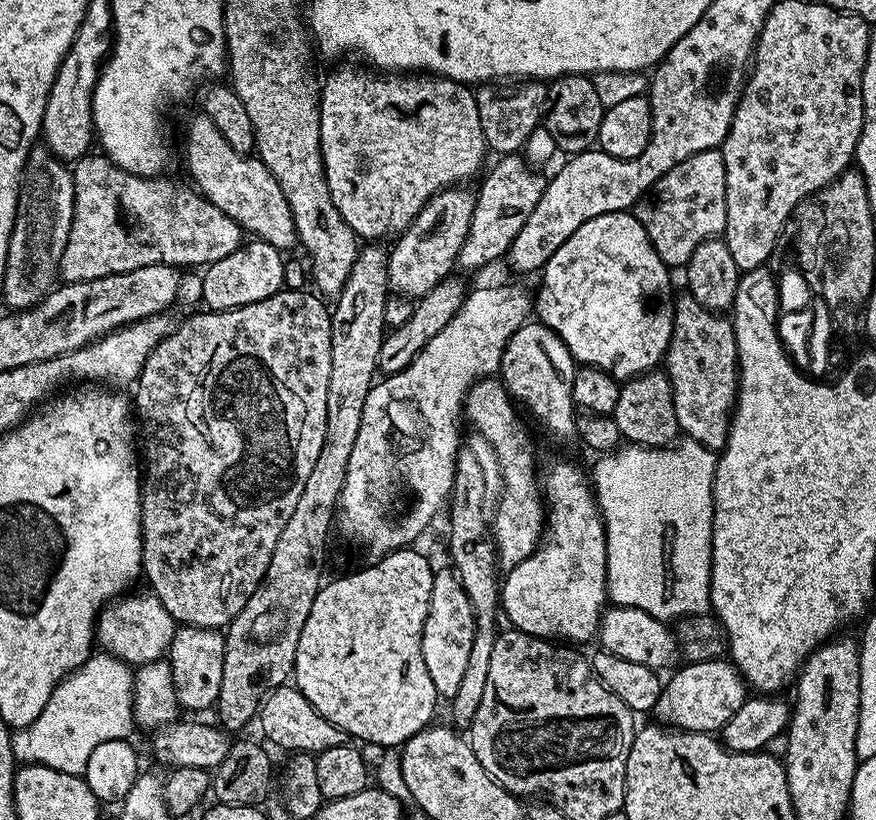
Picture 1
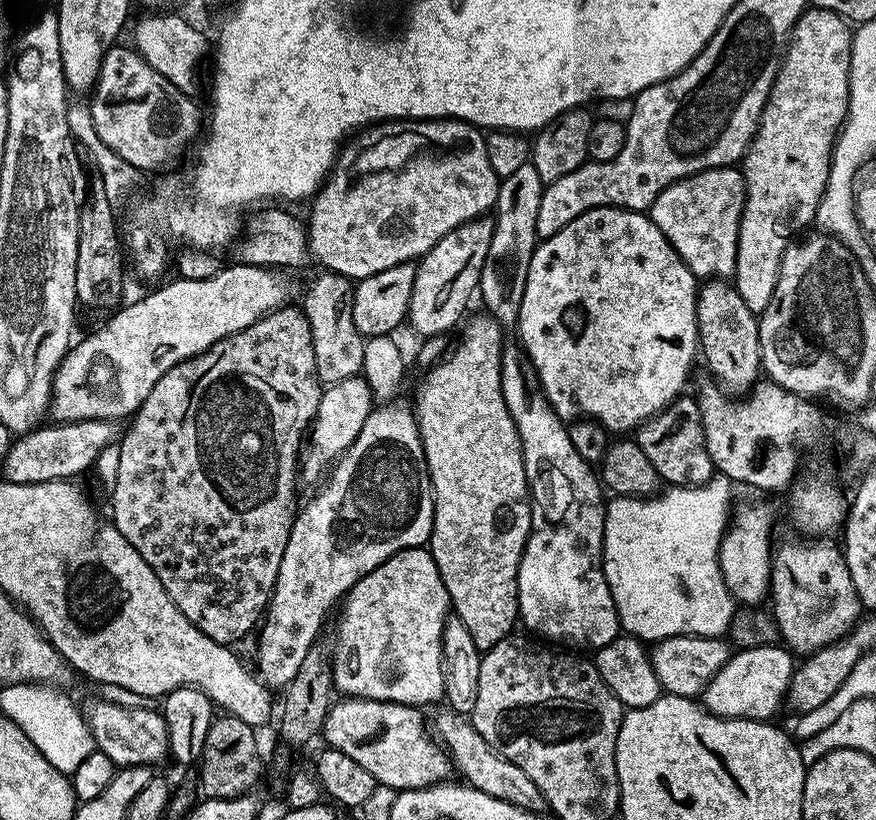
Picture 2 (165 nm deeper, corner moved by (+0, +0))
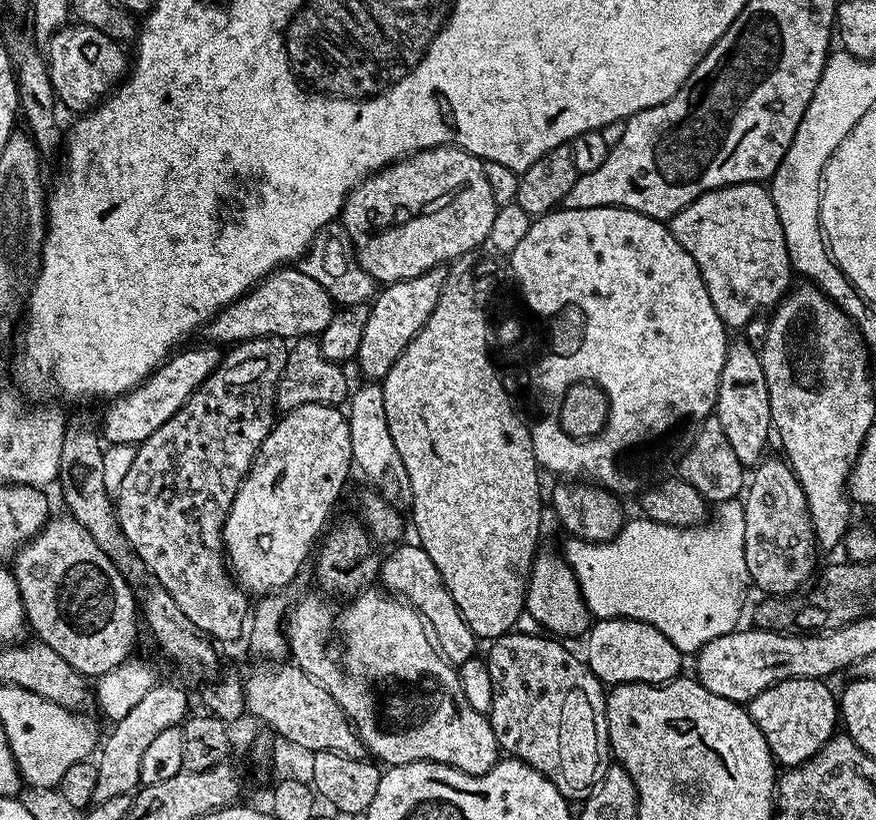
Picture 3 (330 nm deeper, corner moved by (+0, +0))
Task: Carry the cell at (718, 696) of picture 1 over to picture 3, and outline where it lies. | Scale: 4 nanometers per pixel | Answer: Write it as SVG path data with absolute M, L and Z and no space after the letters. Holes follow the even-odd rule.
M810 678L779 680L748 701L748 712L754 718L758 730L762 730L777 765L805 764L811 756L818 754L818 750L822 750L824 743L831 740L837 731L838 696L826 685L824 680Z

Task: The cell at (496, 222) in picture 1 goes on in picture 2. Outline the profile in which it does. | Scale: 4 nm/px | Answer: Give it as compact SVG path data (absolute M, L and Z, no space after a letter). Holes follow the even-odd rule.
M491 219L471 220L450 230L450 234L443 236L425 256L420 257L406 320L409 325L412 323L414 331L421 332L421 337L443 337L443 332L450 331L452 327L455 329L461 323L462 317L469 311L468 299L479 289L480 271L486 262L493 234Z

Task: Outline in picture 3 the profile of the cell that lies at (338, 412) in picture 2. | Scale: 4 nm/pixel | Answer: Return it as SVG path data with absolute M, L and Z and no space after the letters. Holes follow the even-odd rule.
M331 404L298 406L283 413L273 423L270 434L254 458L252 469L236 491L224 523L226 560L231 575L245 592L276 594L299 574L304 559L313 555L314 545L329 523L328 515L348 480L348 471L353 468L348 417L339 407Z

